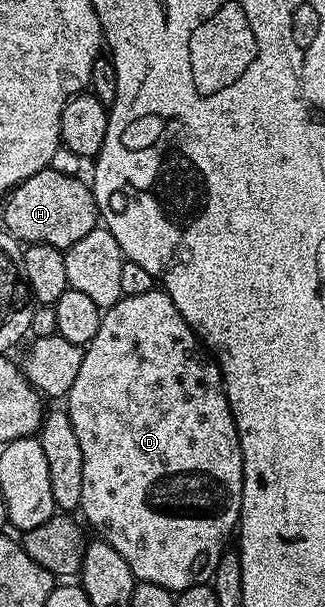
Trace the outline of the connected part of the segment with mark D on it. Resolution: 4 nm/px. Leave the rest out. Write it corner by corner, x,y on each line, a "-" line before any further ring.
161,288
144,291
144,295
123,295
112,308
103,312
96,339
85,346
83,363
77,372
76,381
64,398
64,408
70,416
72,431
76,431
76,440
80,443
80,452
84,454
84,491
80,513
86,516
85,524
95,529
101,540
107,541
128,563
132,575
138,581
156,583
171,591
181,591
193,585
207,584
220,563
222,554
235,532
238,518
242,515
242,448
238,438
238,428
234,416
230,413
230,404
226,398
226,388
222,385
222,373
218,363
204,348
198,336
188,327
188,323
176,311
176,303

